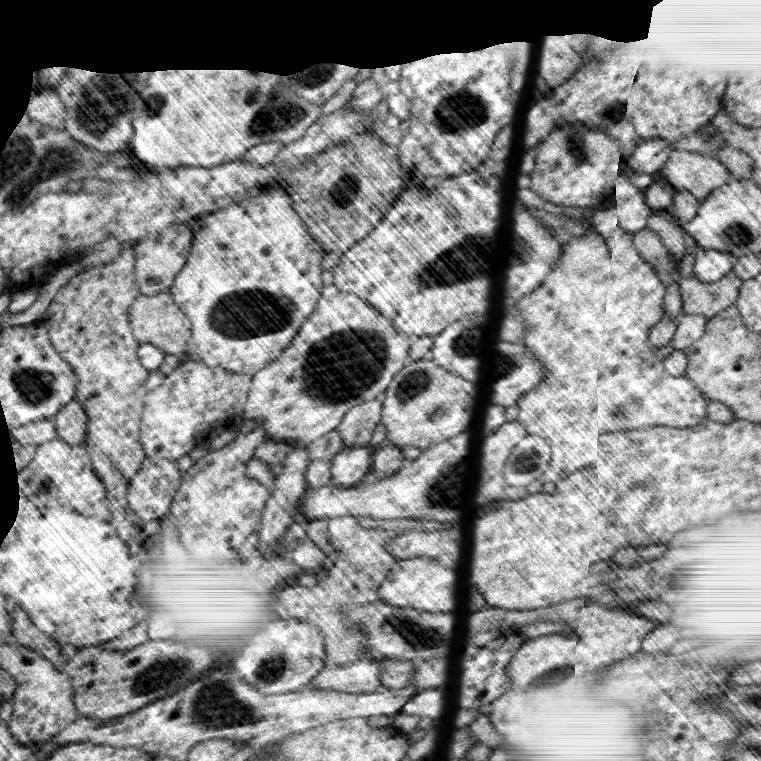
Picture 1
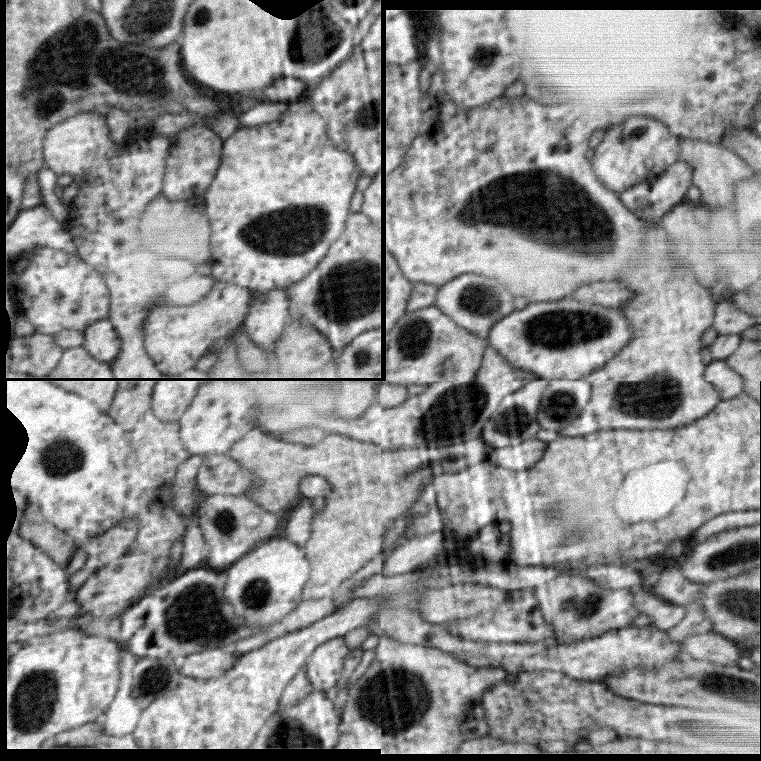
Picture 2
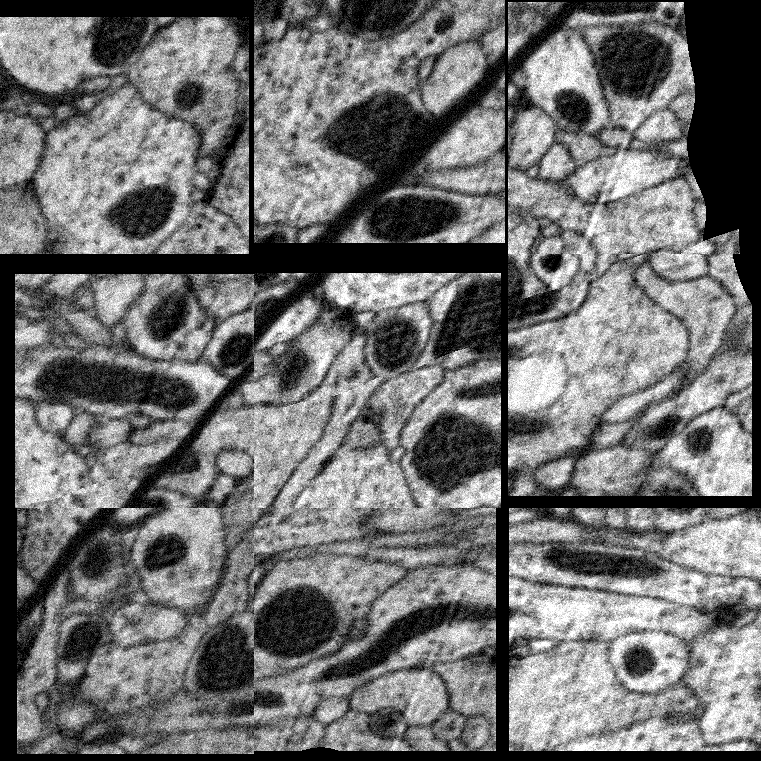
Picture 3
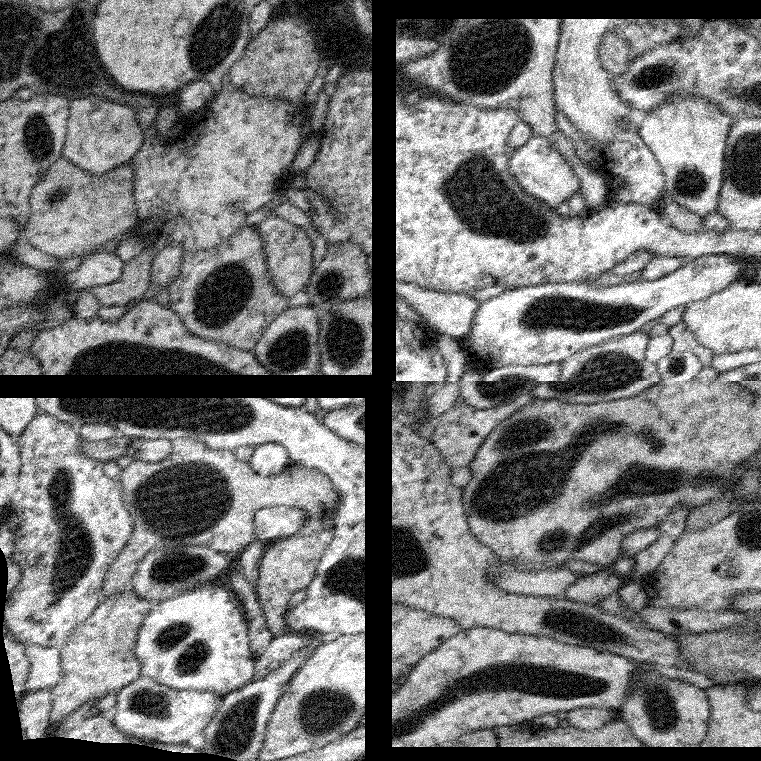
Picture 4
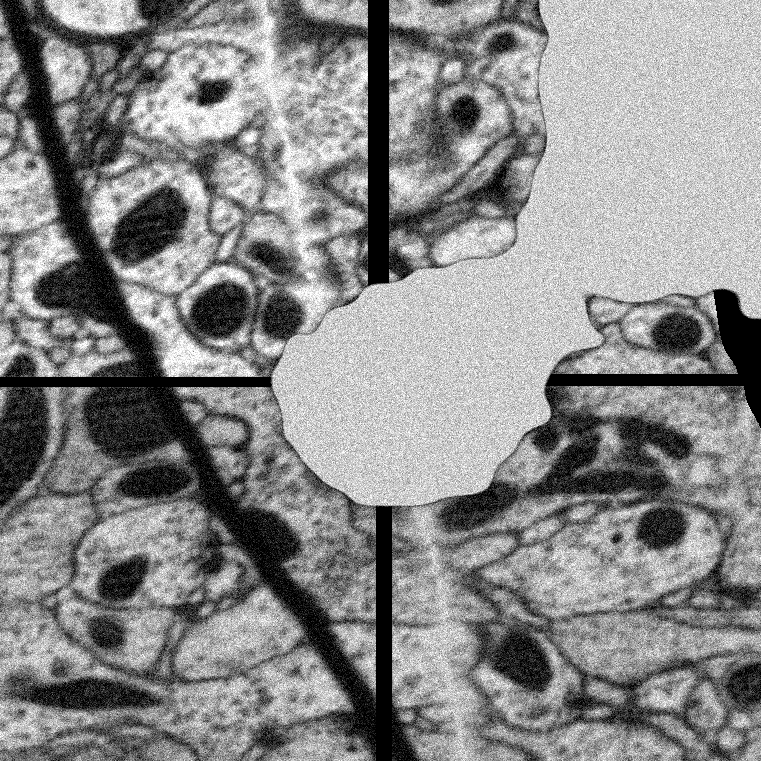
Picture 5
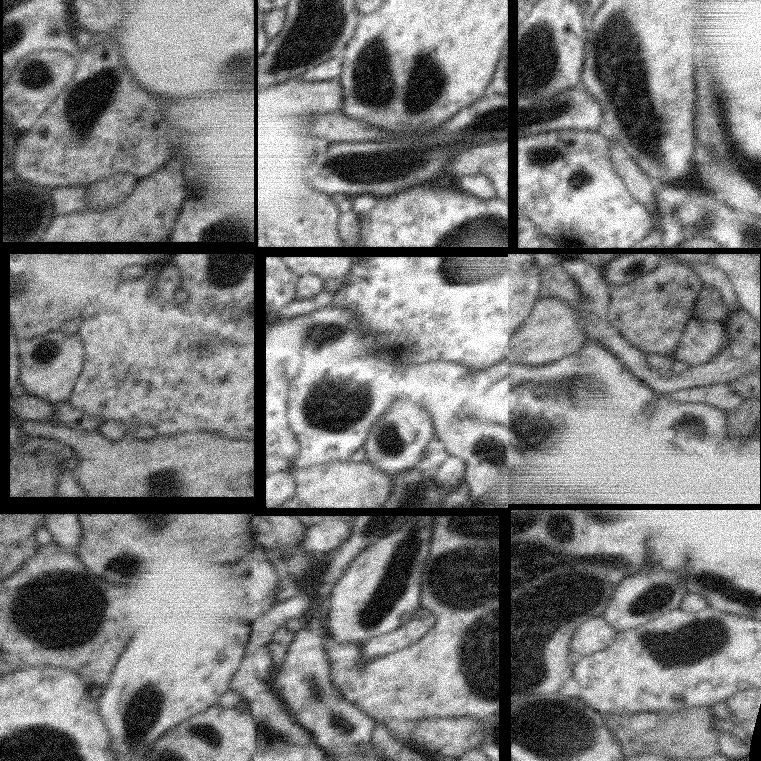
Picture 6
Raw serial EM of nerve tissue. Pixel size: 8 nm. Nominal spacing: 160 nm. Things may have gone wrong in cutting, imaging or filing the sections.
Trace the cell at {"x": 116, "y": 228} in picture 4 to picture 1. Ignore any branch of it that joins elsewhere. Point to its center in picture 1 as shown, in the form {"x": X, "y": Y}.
{"x": 157, "y": 319}

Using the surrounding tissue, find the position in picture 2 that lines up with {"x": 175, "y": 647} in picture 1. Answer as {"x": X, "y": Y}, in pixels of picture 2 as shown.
{"x": 167, "y": 552}

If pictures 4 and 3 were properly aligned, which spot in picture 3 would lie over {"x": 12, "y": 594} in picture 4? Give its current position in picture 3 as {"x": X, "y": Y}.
{"x": 32, "y": 555}

